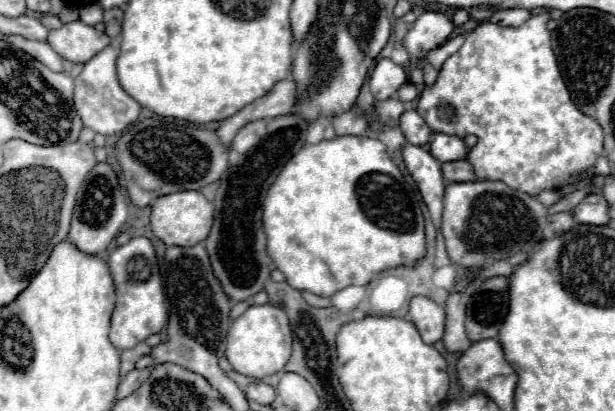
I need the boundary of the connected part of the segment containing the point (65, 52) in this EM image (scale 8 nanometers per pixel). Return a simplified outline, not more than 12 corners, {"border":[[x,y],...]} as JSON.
{"border":[[76,20],[50,30],[48,44],[70,62],[88,62],[110,44]]}

